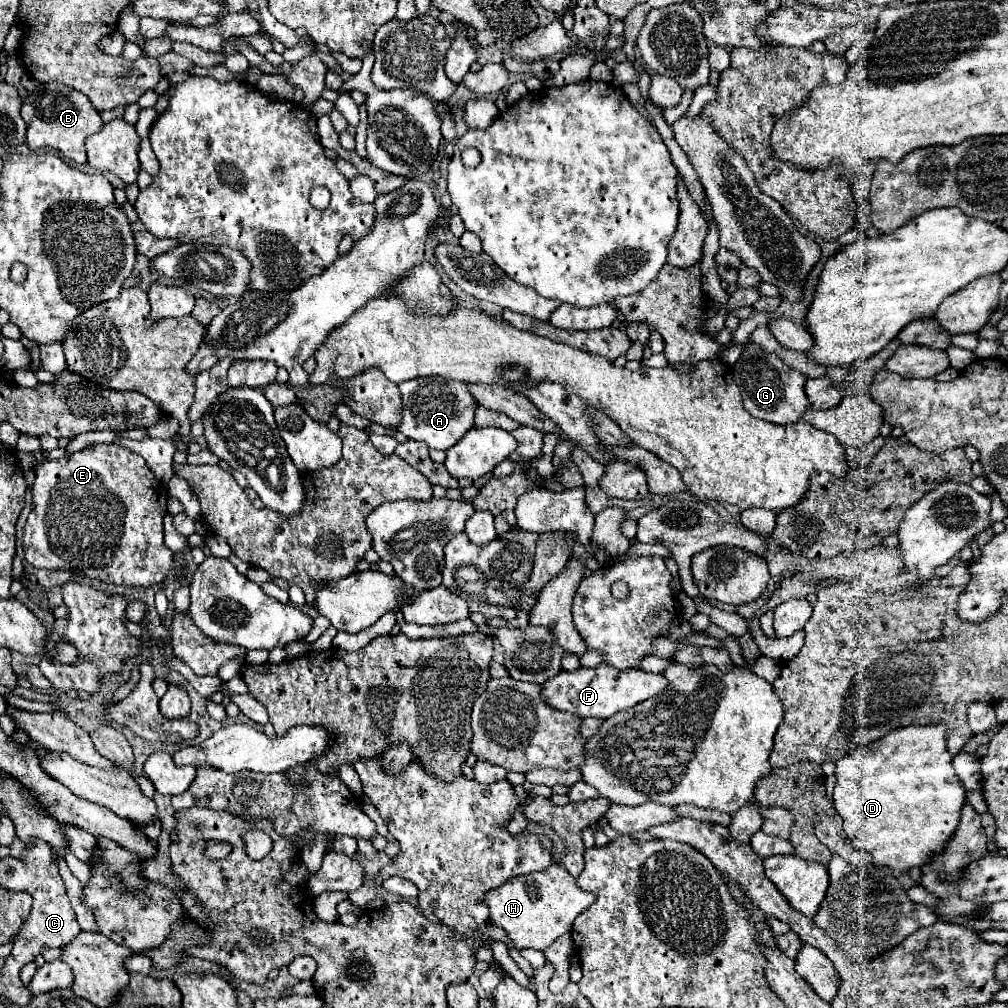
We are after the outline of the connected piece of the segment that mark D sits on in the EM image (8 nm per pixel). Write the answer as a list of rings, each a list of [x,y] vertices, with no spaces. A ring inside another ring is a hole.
[[[943,725],[925,727],[905,727],[887,733],[885,737],[845,755],[835,763],[837,785],[833,791],[833,803],[843,819],[843,829],[857,849],[867,851],[873,863],[895,869],[909,871],[911,867],[927,865],[935,855],[945,851],[947,841],[953,837],[961,809],[965,805],[965,787],[951,765],[951,753],[945,743]]]

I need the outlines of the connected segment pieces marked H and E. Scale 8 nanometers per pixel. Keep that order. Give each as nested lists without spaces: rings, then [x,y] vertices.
[[[551,865],[545,871],[535,871],[529,875],[519,875],[485,893],[483,903],[489,907],[489,923],[501,927],[511,939],[515,949],[537,949],[549,947],[561,933],[569,933],[575,917],[593,905],[593,897],[577,887],[575,877],[571,877],[561,865]]]
[[[91,445],[85,447],[73,455],[69,455],[67,459],[45,459],[43,465],[39,465],[35,469],[35,483],[31,485],[31,493],[33,493],[33,511],[29,513],[27,525],[25,525],[25,535],[23,535],[23,549],[25,549],[25,559],[27,563],[31,563],[37,569],[71,569],[75,573],[81,573],[89,579],[99,579],[105,583],[113,583],[113,585],[127,585],[127,587],[153,587],[159,585],[167,573],[171,571],[173,565],[173,553],[165,547],[163,543],[163,517],[167,513],[167,493],[163,483],[153,475],[153,471],[147,467],[145,459],[125,447],[119,445]]]

